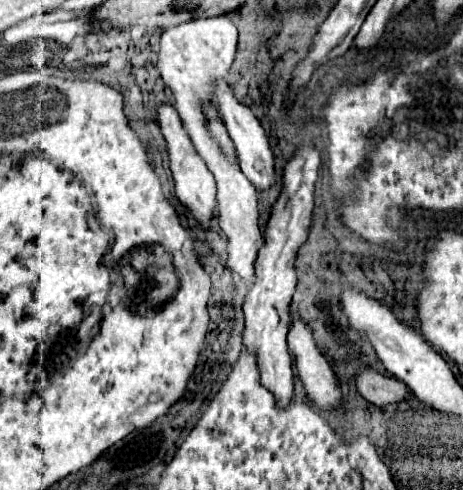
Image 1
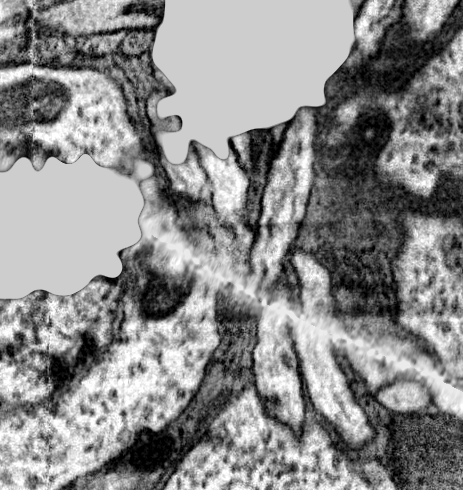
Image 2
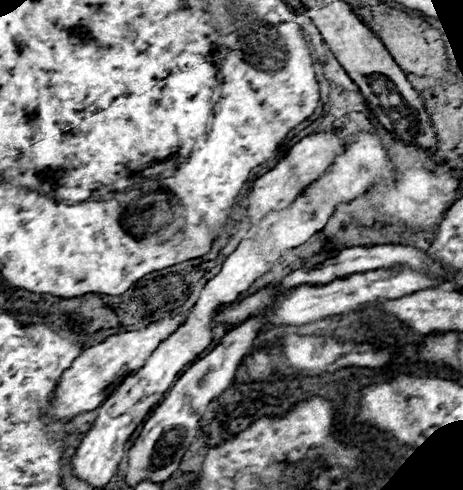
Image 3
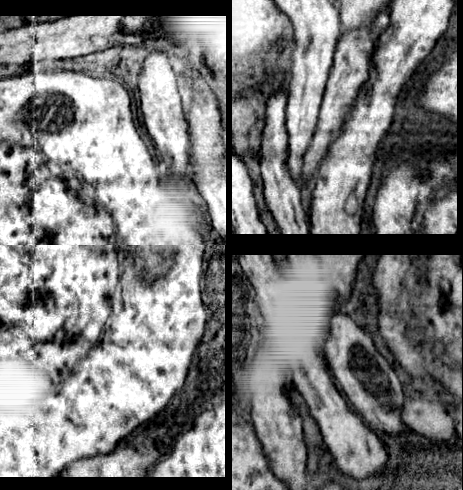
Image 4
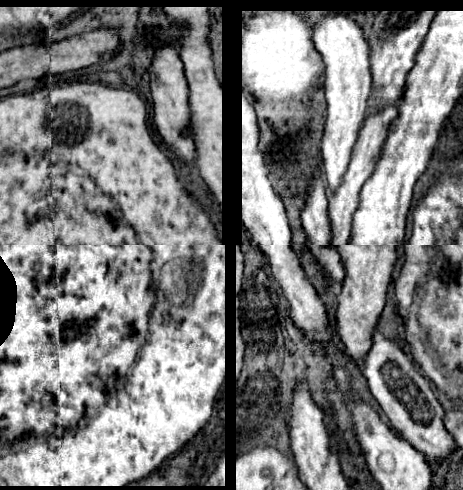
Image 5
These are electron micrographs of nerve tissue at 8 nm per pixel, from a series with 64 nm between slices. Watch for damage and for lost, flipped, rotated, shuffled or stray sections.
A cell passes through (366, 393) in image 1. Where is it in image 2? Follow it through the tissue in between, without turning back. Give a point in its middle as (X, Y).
(404, 397)

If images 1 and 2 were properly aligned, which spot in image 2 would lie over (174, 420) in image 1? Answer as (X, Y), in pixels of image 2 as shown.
(182, 423)

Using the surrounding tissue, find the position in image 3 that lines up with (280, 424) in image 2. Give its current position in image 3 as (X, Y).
(70, 384)

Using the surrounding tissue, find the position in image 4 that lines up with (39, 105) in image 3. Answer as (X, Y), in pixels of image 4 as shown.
(0, 314)

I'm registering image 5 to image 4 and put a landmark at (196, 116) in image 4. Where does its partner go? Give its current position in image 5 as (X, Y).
(212, 128)

